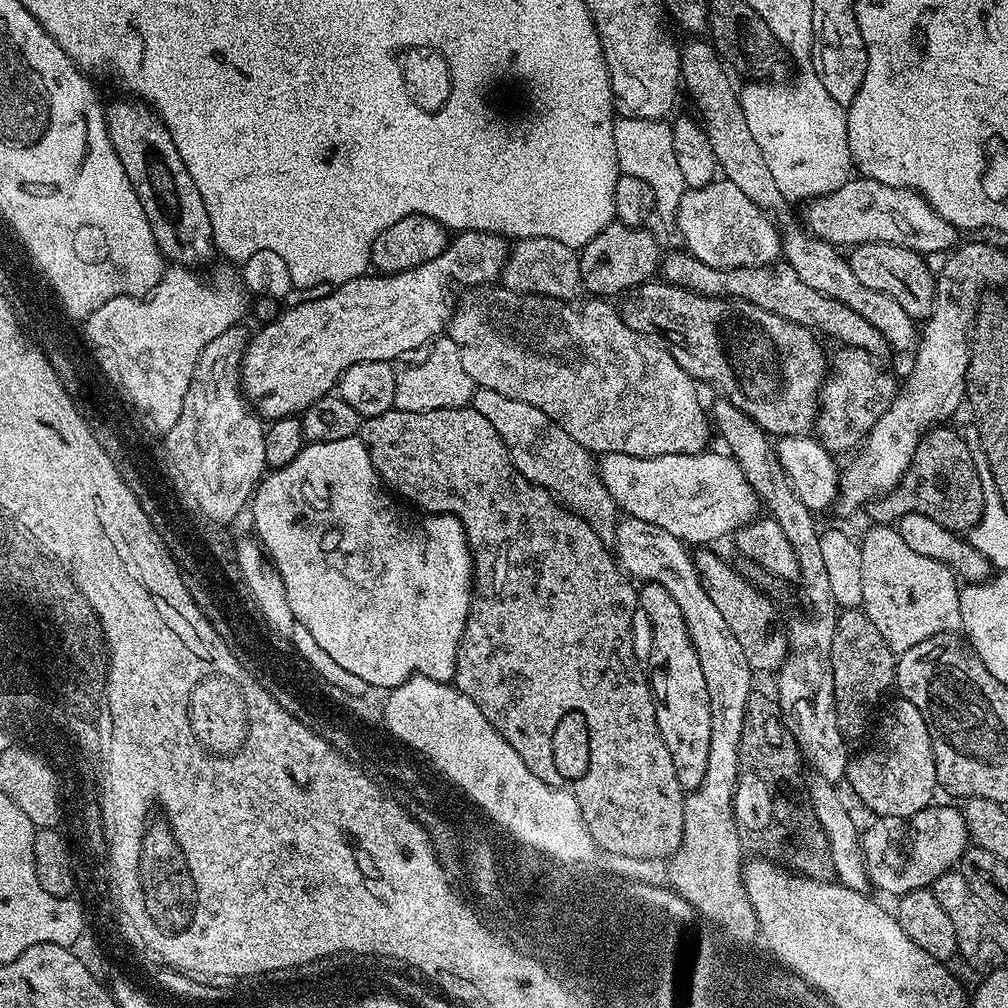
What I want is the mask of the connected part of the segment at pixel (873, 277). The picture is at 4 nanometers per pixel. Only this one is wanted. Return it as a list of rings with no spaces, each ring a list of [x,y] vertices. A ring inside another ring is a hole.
[[[882,242],[858,244],[851,252],[852,256],[847,257],[848,265],[862,286],[894,298],[894,302],[898,302],[898,306],[902,306],[902,310],[906,310],[906,314],[910,314],[913,320],[927,320],[932,313],[932,302],[936,295],[936,276],[933,269],[932,272],[928,269],[928,264],[924,261],[927,259],[921,253]]]

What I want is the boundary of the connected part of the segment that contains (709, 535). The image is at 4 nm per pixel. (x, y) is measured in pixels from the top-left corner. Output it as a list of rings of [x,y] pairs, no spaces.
[[[712,451],[661,456],[631,456],[605,452],[599,457],[598,467],[602,482],[606,490],[610,490],[610,498],[614,498],[621,513],[642,518],[642,522],[654,522],[654,526],[670,530],[674,538],[683,540],[689,546],[712,546],[715,545],[715,540],[720,540],[723,536],[731,537],[745,524],[752,523],[762,512],[762,501],[736,457],[723,451]]]

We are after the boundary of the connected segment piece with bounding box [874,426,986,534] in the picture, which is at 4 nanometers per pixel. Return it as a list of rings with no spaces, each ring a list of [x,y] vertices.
[[[936,426],[921,436],[912,465],[900,484],[875,501],[875,518],[881,525],[891,525],[906,514],[924,514],[957,534],[967,533],[980,521],[984,509],[986,484],[980,481],[976,460],[968,444],[952,426]]]

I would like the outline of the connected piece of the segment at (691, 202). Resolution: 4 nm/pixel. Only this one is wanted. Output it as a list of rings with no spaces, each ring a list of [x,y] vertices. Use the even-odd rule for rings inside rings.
[[[717,178],[701,188],[687,189],[678,205],[674,228],[675,231],[680,231],[680,236],[684,239],[685,245],[683,247],[694,258],[706,262],[706,266],[714,266],[715,268],[757,268],[763,264],[775,264],[781,259],[782,232],[775,226],[777,227],[773,217],[758,206],[754,206],[754,202],[750,202],[750,198],[746,198],[746,194],[742,194],[742,190],[738,190],[738,186],[734,186],[734,182]]]

